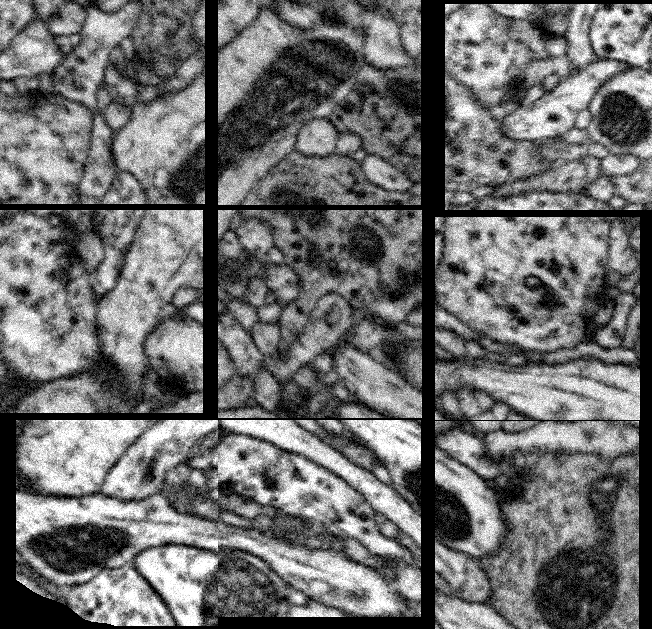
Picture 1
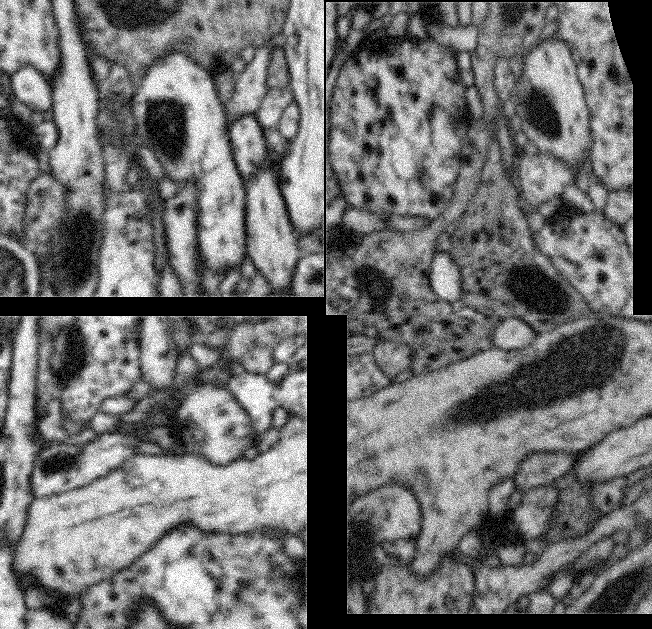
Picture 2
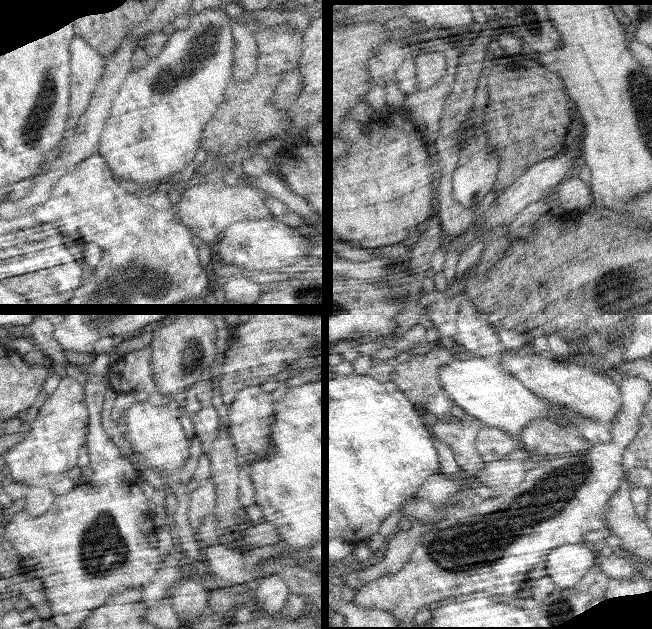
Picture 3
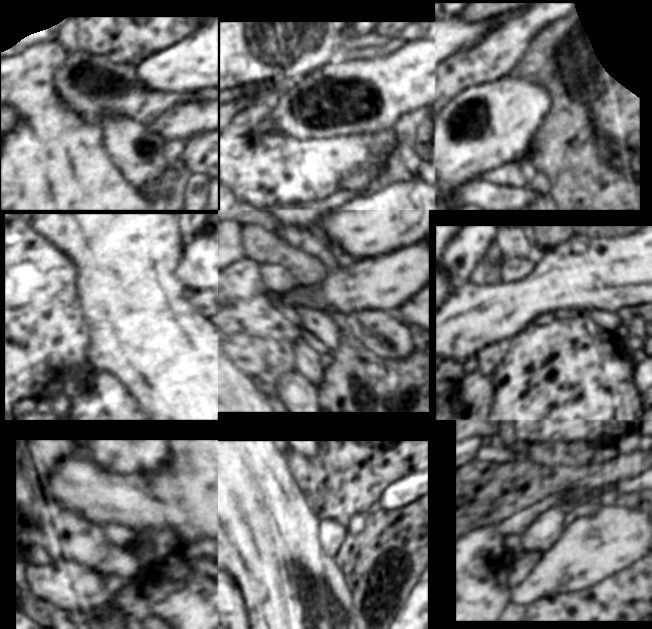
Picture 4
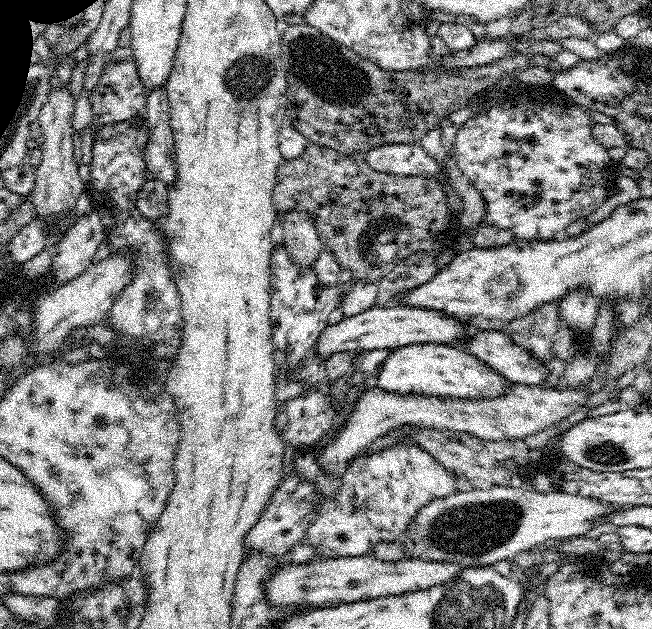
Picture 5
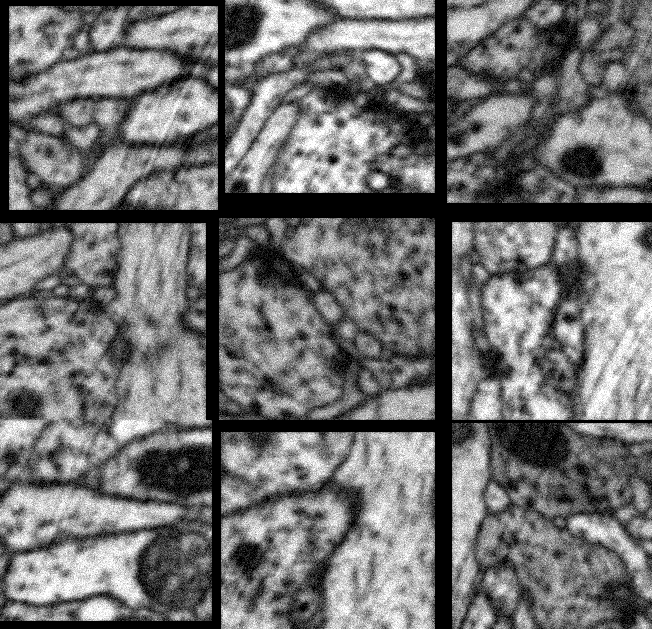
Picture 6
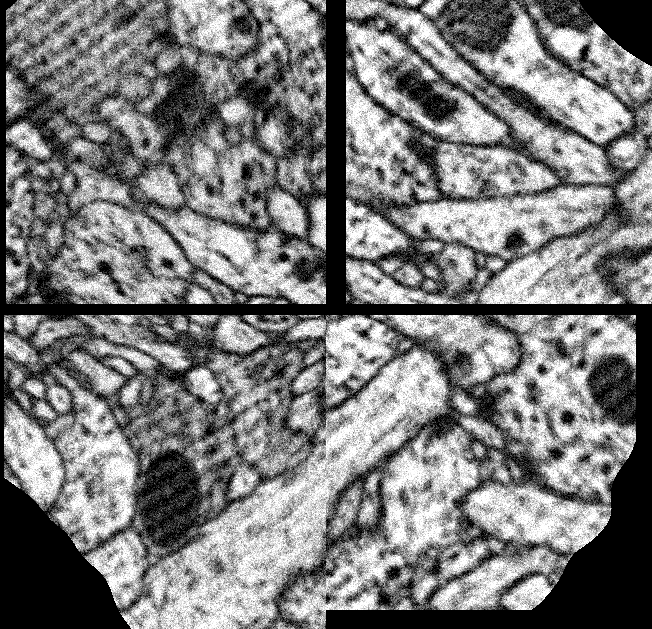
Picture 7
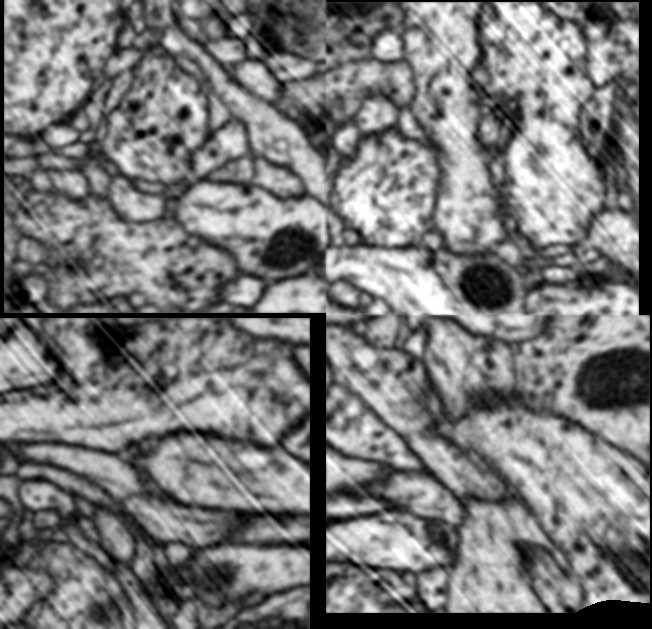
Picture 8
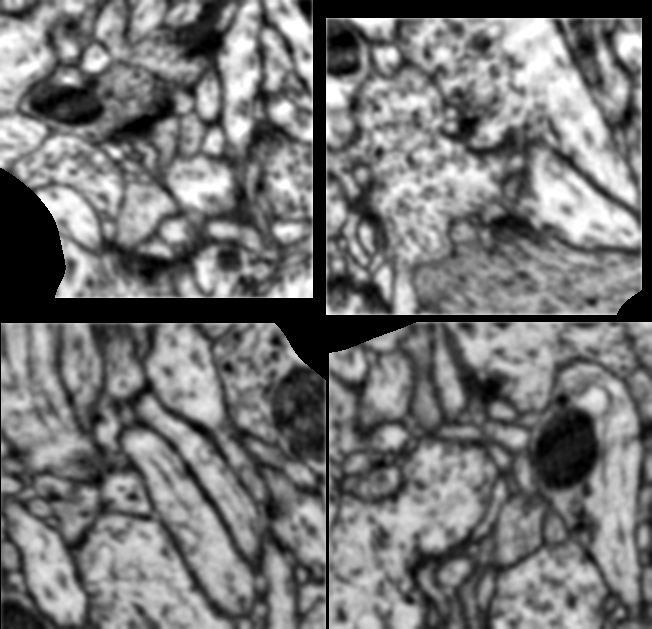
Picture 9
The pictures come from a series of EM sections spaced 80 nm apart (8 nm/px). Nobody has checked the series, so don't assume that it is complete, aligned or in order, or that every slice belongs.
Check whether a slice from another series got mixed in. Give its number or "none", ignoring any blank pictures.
3

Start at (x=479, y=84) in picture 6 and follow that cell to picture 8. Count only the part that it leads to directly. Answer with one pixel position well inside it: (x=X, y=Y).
(x=241, y=291)

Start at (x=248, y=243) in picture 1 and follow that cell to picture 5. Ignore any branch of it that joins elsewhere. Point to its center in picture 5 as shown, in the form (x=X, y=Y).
(x=303, y=244)

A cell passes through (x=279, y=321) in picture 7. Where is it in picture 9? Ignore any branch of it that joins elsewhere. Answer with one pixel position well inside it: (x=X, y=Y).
(x=276, y=49)

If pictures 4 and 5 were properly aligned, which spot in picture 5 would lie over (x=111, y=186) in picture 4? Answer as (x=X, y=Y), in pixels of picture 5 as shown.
(x=229, y=553)

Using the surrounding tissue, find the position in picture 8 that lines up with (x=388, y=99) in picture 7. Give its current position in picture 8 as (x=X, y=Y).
(x=199, y=444)

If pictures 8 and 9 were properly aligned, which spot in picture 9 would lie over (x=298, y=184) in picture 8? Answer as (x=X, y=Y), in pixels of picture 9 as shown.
(x=271, y=24)

